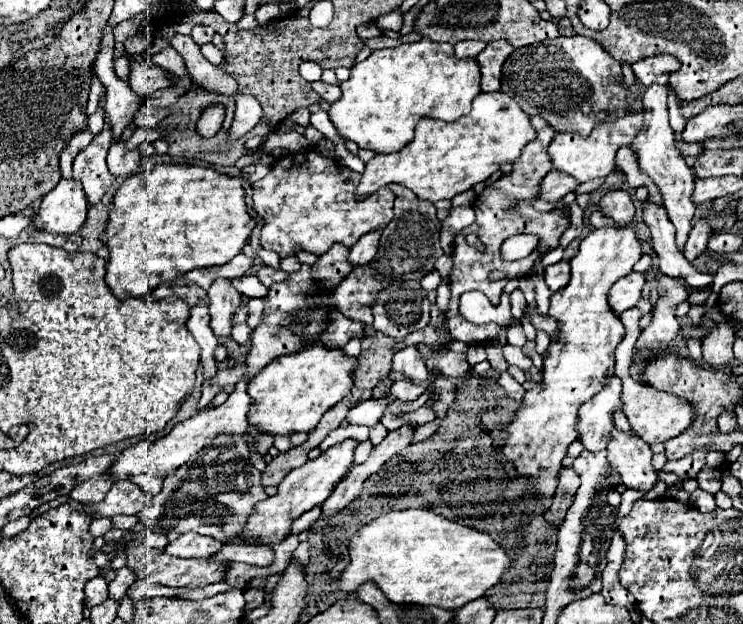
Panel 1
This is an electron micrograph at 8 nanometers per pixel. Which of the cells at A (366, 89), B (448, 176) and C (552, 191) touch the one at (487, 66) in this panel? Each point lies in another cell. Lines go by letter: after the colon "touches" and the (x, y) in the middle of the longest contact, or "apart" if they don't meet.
A: touches (480, 73)
B: touches (490, 91)
C: apart

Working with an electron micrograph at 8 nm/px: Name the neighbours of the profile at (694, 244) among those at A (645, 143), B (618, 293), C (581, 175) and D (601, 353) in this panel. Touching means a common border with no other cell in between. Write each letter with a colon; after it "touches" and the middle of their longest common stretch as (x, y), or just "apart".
A: touches (687, 236)
B: apart
C: apart
D: apart

